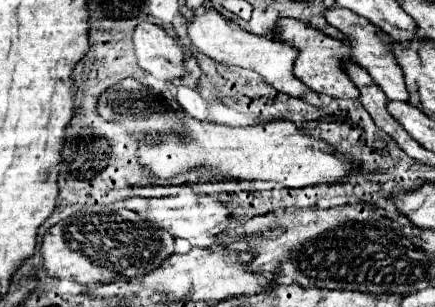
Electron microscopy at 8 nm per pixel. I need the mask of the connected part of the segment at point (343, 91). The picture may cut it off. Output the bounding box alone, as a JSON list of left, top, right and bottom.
[280,19,360,99]

